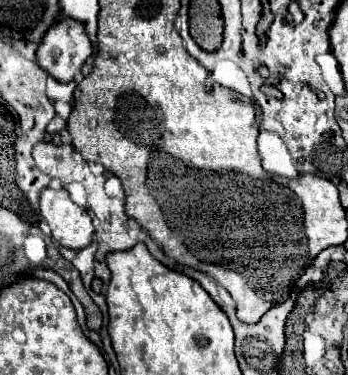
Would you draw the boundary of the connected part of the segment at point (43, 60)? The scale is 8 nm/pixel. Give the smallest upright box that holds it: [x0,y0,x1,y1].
[36,16,92,82]

